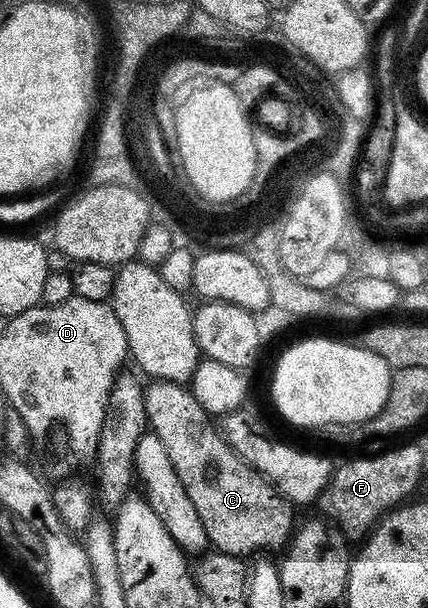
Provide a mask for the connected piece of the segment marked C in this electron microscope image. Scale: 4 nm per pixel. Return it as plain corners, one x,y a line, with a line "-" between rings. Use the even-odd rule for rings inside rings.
157,380
149,385
143,396
149,429
168,448
168,460
172,460
172,468
176,468
188,500
196,507
209,545
215,551
235,556
285,547
296,529
296,510
290,501
227,444
190,389
177,382
-
194,426
199,426
199,430
194,431

